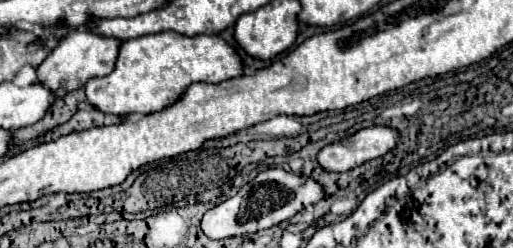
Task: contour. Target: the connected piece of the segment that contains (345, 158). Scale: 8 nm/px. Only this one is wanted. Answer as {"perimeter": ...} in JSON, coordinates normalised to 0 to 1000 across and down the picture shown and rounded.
{"perimeter":[[[721,508],[698,524],[663,573],[639,581],[624,605],[620,653],[632,685],[674,694],[717,645],[741,637],[760,613],[780,565],[780,532],[756,508]]]}

